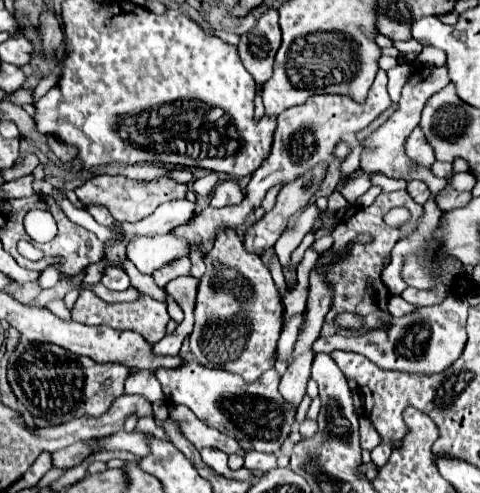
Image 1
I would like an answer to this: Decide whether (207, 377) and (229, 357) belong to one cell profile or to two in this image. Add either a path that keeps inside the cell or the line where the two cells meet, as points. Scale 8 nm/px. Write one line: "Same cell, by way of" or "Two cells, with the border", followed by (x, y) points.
Two cells, with the border (192, 357), (202, 366), (224, 369), (234, 374), (239, 374), (249, 383), (255, 382), (264, 372), (275, 367)

